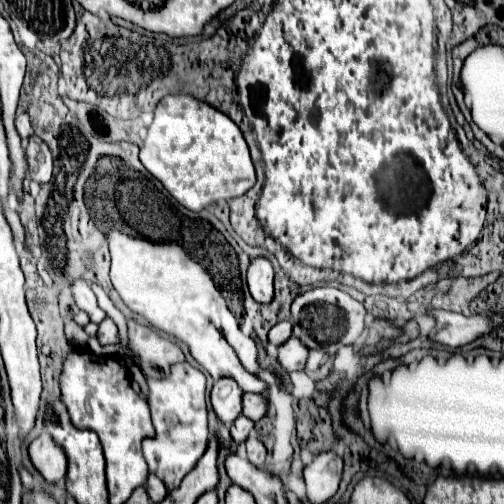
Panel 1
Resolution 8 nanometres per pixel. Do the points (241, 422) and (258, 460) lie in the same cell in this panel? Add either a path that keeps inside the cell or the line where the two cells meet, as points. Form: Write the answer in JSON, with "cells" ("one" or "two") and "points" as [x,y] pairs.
{"cells":"two","points":[[243,446],[245,441],[248,439],[248,436],[251,434],[251,431],[254,430]]}

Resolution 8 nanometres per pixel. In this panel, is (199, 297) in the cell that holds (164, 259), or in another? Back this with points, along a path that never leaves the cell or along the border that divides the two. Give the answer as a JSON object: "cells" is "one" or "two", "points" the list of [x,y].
{"cells":"one","points":[[179,284]]}

